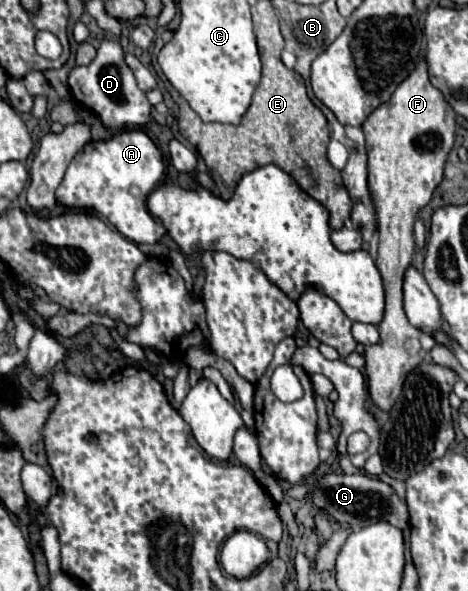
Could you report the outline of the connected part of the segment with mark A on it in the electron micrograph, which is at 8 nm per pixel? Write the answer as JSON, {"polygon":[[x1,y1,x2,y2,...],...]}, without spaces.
{"polygon":[[123,130,111,140,89,142,67,166,57,188,57,202,67,208,91,208,105,216,127,240,155,244,165,236,163,224,147,210,147,196,161,182,163,156,143,130]]}

